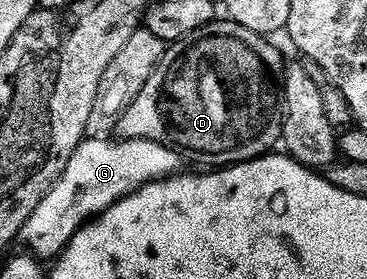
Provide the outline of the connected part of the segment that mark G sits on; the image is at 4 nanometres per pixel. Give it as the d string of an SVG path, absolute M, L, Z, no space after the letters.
M132 136L115 139L116 141L111 139L115 138L84 138L73 150L63 173L55 179L41 202L37 202L37 210L33 210L29 218L25 218L18 239L23 240L27 247L24 249L30 255L43 262L58 257L69 238L88 218L98 216L109 205L134 192L142 184L161 180L165 176L178 173L184 167L184 157L176 149L161 142Z

